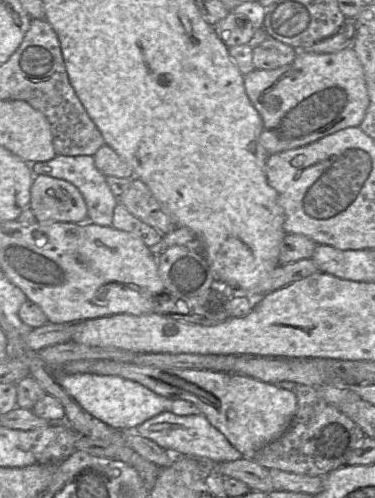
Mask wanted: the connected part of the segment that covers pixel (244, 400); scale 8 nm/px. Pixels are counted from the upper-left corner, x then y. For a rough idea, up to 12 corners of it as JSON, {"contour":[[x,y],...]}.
{"contour":[[110,359],[89,373],[187,400],[243,455],[280,438],[294,390],[241,374]]}

